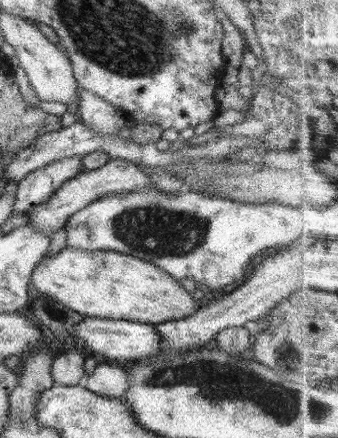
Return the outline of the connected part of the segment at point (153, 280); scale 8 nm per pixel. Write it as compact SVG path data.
M67 246L53 257L38 263L33 269L30 286L32 293L45 295L64 307L71 308L71 311L79 312L79 315L83 317L108 320L127 320L156 325L188 318L201 306L201 302L195 301L192 294L185 291L178 280L173 279L170 274L162 271L158 266L136 256L115 251L94 250L89 252Z

